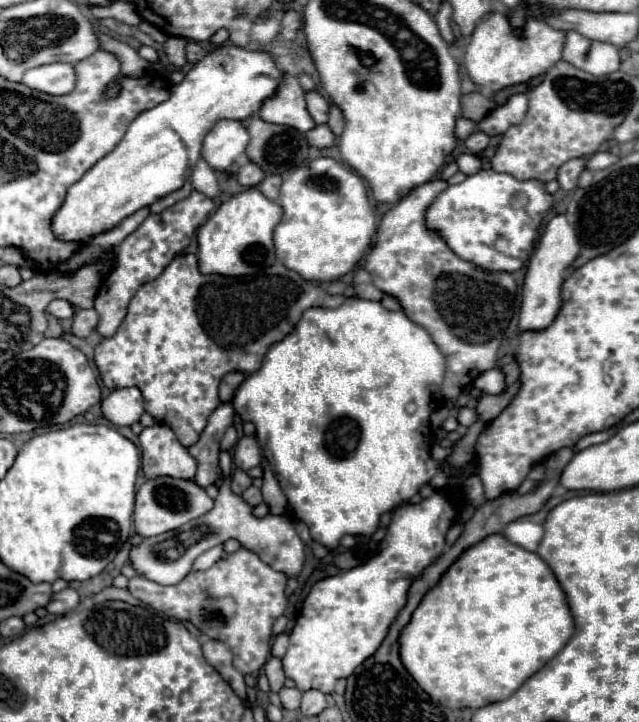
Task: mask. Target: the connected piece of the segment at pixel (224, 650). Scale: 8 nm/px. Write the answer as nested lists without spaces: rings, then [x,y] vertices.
[[[208,640],[204,646],[204,658],[210,666],[214,666],[218,670],[218,674],[230,684],[230,688],[240,696],[246,698],[246,684],[244,684],[244,674],[238,672],[232,664],[232,652],[226,644],[222,644],[220,640]]]

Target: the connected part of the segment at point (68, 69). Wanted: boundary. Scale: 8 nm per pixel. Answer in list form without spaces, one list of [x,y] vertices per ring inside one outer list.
[[[64,62],[32,68],[22,78],[22,84],[26,84],[28,88],[38,90],[38,92],[46,92],[52,96],[70,94],[74,90],[74,82],[76,82],[74,66],[64,64]]]

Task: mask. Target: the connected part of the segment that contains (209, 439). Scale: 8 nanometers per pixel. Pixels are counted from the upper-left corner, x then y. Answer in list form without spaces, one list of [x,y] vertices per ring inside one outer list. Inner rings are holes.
[[[220,404],[212,414],[210,420],[202,432],[202,436],[198,438],[196,444],[188,446],[186,450],[190,452],[190,456],[196,458],[198,462],[198,470],[196,476],[192,478],[200,488],[208,488],[210,484],[214,484],[218,480],[218,454],[220,454],[220,440],[224,436],[224,430],[228,428],[228,424],[232,422],[234,416],[234,408],[232,404]]]

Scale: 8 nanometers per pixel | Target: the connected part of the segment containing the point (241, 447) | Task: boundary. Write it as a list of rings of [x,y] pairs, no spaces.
[[[242,436],[234,446],[234,464],[242,470],[250,470],[260,466],[262,462],[262,448],[256,436]]]

